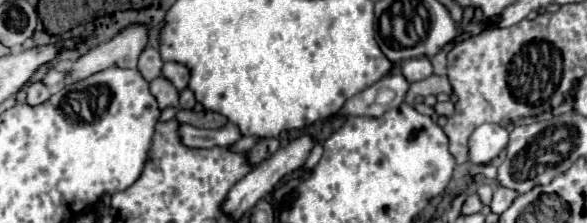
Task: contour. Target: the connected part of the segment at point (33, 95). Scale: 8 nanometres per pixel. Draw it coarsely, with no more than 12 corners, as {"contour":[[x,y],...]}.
{"contour":[[41,82],[27,86],[27,104],[43,104],[51,92]]}

